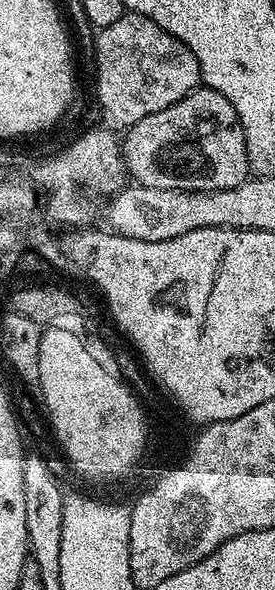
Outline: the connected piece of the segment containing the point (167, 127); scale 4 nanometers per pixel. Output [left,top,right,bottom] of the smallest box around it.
[122,87,249,193]

